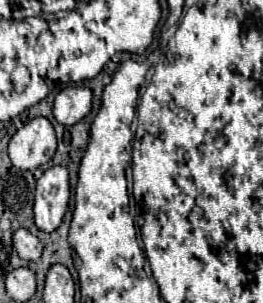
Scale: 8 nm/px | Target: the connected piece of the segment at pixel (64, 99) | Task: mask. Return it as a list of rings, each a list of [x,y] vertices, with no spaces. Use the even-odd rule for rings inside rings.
[[[70,86],[64,88],[54,100],[54,118],[64,124],[72,126],[84,120],[92,110],[92,90],[84,86]]]

